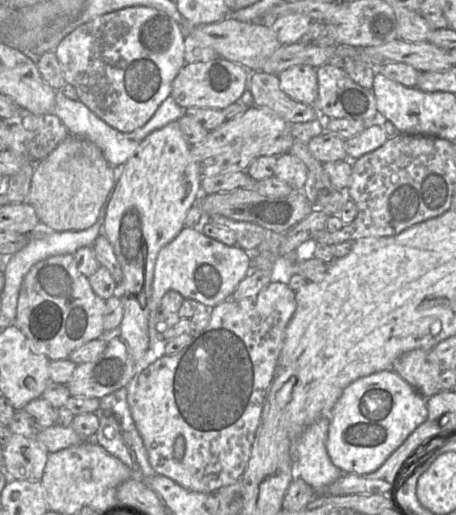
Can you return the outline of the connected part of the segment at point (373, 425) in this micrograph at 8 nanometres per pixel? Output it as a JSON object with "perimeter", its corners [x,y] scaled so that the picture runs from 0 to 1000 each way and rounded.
{"perimeter":[[[862,718],[792,732],[765,746],[726,796],[715,874],[750,920],[827,913],[939,810],[934,773]]]}

